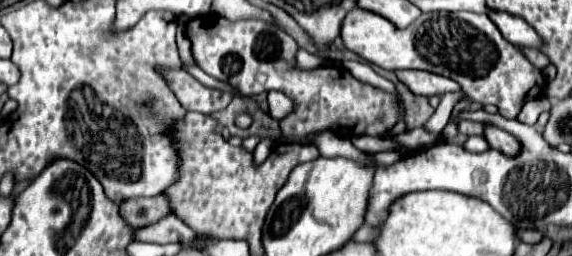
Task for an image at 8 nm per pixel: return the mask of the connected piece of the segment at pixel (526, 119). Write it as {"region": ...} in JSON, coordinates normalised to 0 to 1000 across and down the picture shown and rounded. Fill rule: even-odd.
{"region":[[[941,379],[941,387],[927,387],[927,395],[920,395],[916,402],[916,418],[909,426],[909,441],[906,441],[906,473],[909,480],[920,480],[920,488],[934,488],[937,480],[937,465],[941,465],[941,449],[948,441],[948,434],[958,434],[962,426],[962,402],[958,402],[958,387],[955,379]]]}

